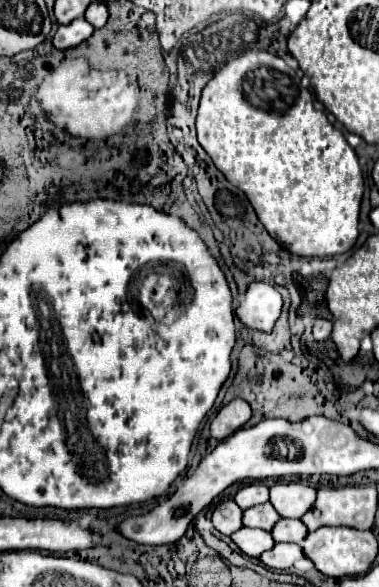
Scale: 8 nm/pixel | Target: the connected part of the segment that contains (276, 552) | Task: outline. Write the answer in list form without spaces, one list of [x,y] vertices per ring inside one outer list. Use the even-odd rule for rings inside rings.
[[[276,543],[270,551],[260,555],[264,565],[268,565],[272,569],[280,569],[280,571],[290,569],[294,565],[294,561],[302,559],[302,557],[304,557],[302,547],[294,545],[294,543]]]

